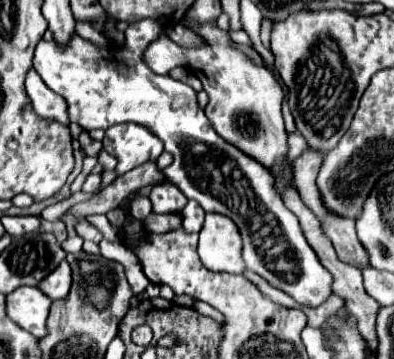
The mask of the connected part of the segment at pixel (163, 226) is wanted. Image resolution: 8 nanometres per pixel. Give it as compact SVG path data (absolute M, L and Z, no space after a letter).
M151 213L144 220L144 228L156 234L175 230L181 226L182 220L178 214L155 214Z

